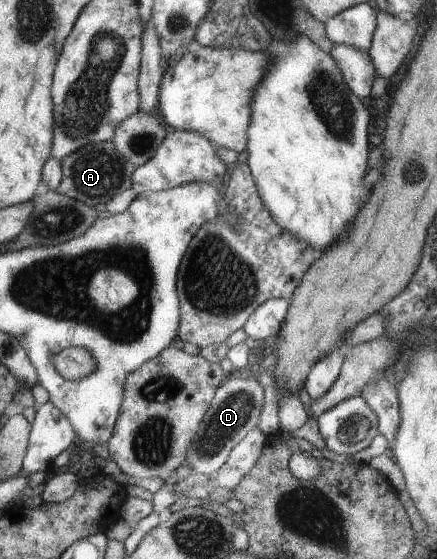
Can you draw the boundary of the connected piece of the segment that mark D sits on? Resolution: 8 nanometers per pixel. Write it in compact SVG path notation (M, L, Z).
M233 374L217 387L207 410L201 417L195 434L193 434L191 446L187 448L187 454L185 454L184 462L189 464L189 468L193 472L201 474L215 472L227 460L231 448L256 426L263 404L263 388L261 386L261 383L254 380L252 376L240 378Z

